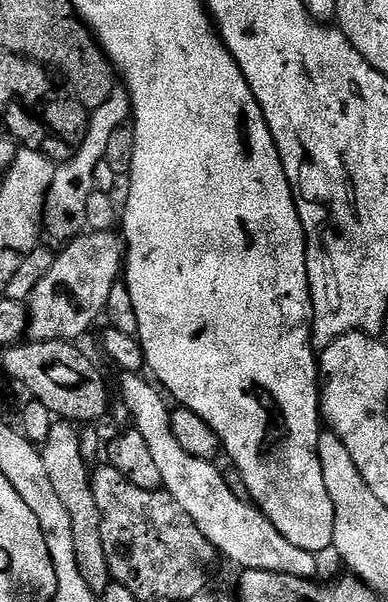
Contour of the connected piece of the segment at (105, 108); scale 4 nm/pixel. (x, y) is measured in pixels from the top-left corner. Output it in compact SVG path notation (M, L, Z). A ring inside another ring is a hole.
M116 89L97 110L90 112L87 121L87 132L83 147L77 149L72 159L64 159L55 168L53 185L49 185L49 193L45 197L43 206L42 230L51 239L56 239L59 245L66 245L72 239L84 234L88 230L87 218L85 217L85 205L89 203L89 197L95 190L95 174L97 173L97 162L102 160L109 149L109 140L113 138L113 129L117 125L128 122L132 118L130 98L125 97L122 90ZM87 155L92 155L92 160L87 163Z

